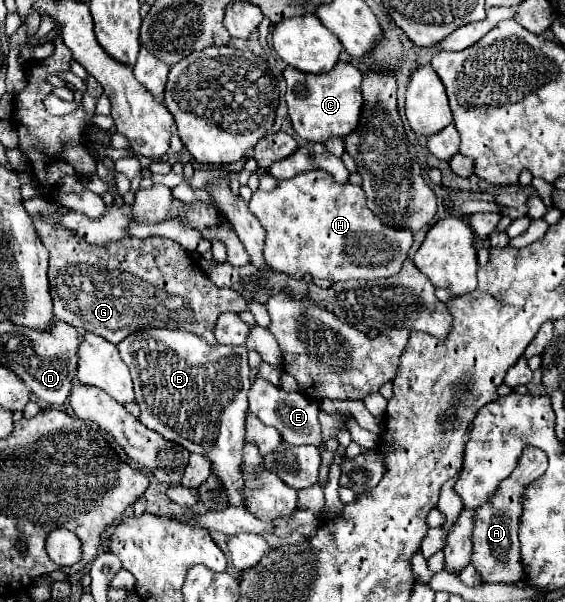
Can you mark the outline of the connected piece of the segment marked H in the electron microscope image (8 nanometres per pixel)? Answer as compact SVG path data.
M323 169L305 171L305 173L299 173L299 175L291 177L291 179L285 179L285 181L281 181L273 191L269 191L269 193L263 193L263 191L257 189L257 191L253 193L251 201L249 201L249 209L251 209L251 213L261 221L261 225L265 227L265 233L267 233L267 237L265 237L265 249L263 249L263 259L265 259L265 263L267 263L269 267L281 271L281 273L287 273L287 275L295 277L295 279L303 279L305 273L309 273L311 277L329 279L329 281L333 281L333 283L335 283L335 281L351 281L351 279L357 279L357 281L359 281L359 279L387 279L387 277L399 273L399 269L401 269L403 261L407 259L407 253L409 253L409 249L411 249L411 245L413 245L413 235L407 233L407 229L397 231L397 229L385 227L385 225L367 209L367 205L365 205L365 193L363 193L363 189L361 189L359 185L353 185L353 183L337 183L337 181L333 179L333 175L327 173L327 171L323 171Z

